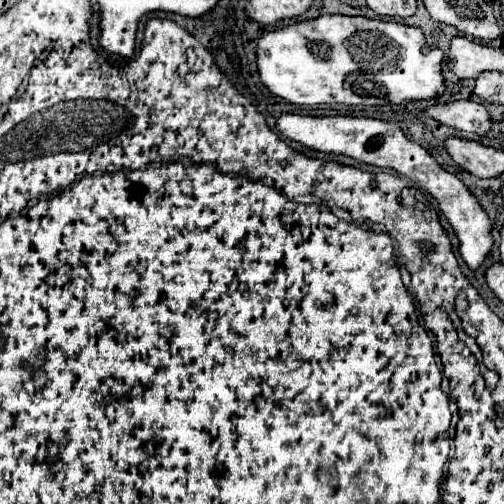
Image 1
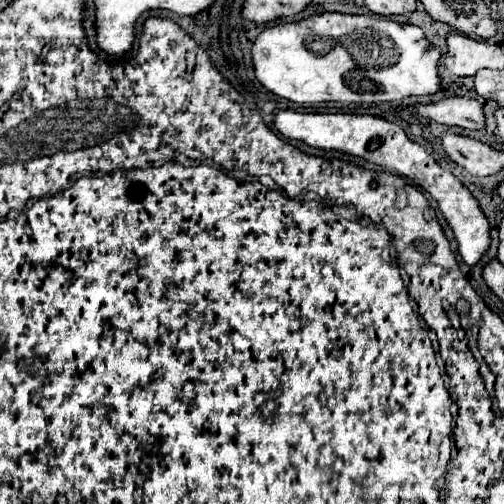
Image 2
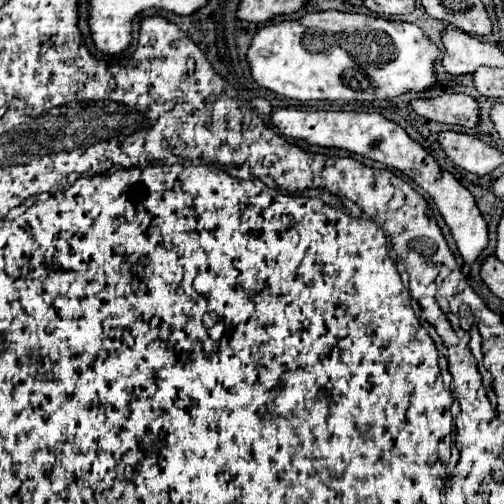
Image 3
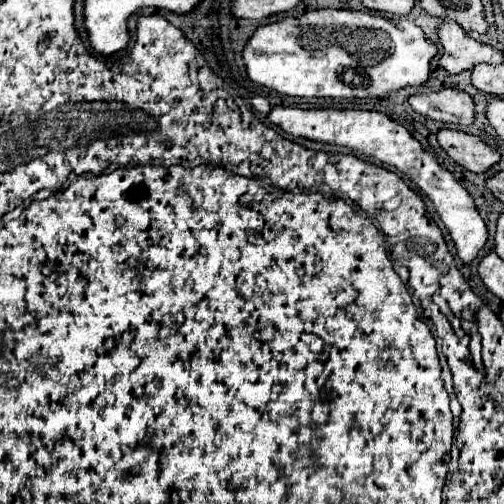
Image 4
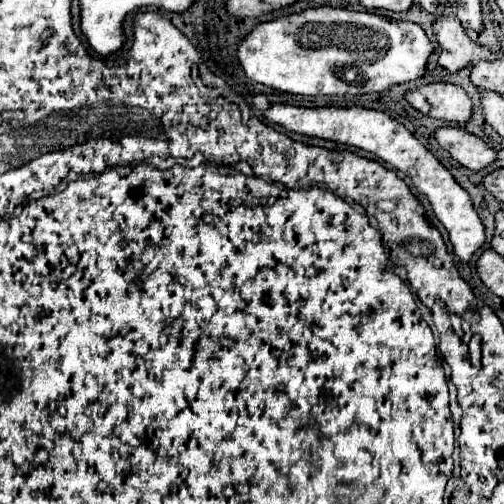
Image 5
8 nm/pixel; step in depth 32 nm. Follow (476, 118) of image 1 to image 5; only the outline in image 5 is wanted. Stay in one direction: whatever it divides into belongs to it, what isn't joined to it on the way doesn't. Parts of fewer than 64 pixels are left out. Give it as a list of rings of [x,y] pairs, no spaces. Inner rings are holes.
[[[428,84],[406,94],[406,100],[418,112],[456,124],[466,124],[472,116],[470,96],[454,84]]]

